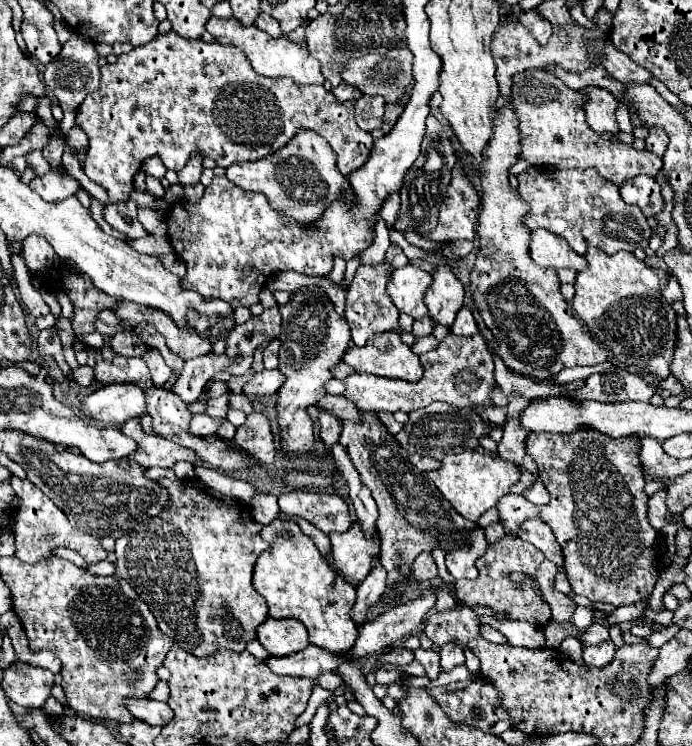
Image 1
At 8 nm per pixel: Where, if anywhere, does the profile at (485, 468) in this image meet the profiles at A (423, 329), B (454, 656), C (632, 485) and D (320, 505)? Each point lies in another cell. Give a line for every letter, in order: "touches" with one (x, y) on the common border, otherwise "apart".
A: apart
B: apart
C: touches (502, 496)
D: apart

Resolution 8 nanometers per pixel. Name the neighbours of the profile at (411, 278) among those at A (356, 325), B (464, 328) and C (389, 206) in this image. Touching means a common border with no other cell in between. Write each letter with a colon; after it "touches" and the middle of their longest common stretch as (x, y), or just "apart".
A: touches (389, 294)
B: apart
C: apart

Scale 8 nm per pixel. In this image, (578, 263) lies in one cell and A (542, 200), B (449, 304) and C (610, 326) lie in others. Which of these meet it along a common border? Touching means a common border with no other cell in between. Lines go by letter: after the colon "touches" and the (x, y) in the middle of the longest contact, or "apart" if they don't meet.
A: touches (560, 236)
B: apart
C: touches (586, 266)

